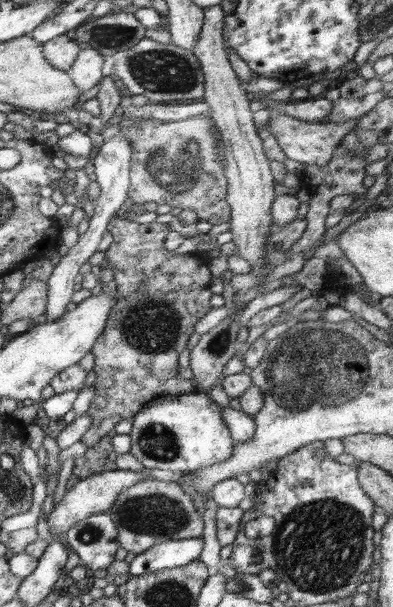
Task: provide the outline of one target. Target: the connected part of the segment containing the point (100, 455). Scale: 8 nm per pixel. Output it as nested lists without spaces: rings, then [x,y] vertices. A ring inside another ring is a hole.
[[[108,434],[101,438],[93,447],[88,448],[85,455],[74,459],[73,473],[75,481],[81,481],[91,475],[103,471],[115,471],[117,454],[113,451],[112,437]]]

